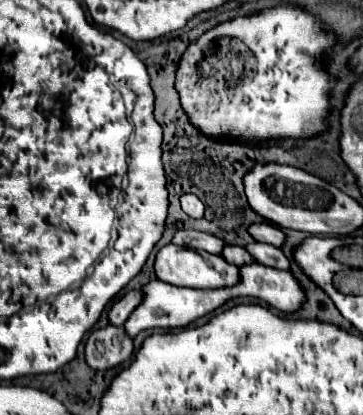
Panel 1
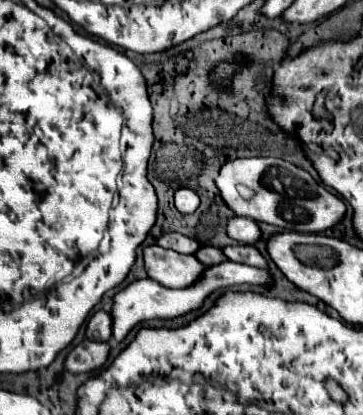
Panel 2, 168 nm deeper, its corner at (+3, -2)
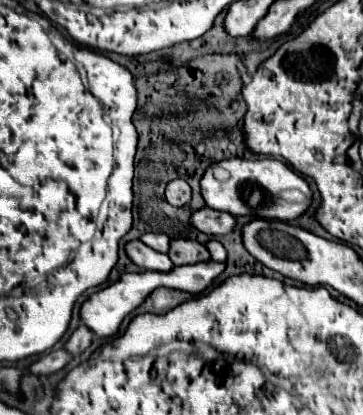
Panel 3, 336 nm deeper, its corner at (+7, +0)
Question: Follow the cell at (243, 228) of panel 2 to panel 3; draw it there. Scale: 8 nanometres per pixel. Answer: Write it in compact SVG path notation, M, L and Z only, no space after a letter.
M208 206L192 212L190 216L190 224L208 234L208 236L220 236L220 234L228 234L232 232L234 228L234 216L230 216L228 212L218 212L218 210L212 210Z

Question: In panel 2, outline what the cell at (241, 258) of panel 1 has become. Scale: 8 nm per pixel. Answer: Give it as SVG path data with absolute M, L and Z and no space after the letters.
M202 246L198 252L196 252L196 258L200 258L200 262L208 264L208 266L216 266L220 262L226 262L228 258L224 256L224 252L220 248L214 248L214 246Z

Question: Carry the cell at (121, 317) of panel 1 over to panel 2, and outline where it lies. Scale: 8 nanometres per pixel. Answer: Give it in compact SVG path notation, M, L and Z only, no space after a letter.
M98 310L90 318L90 322L86 326L86 336L90 340L98 340L98 342L110 340L110 336L112 336L112 314L110 314L110 310Z

